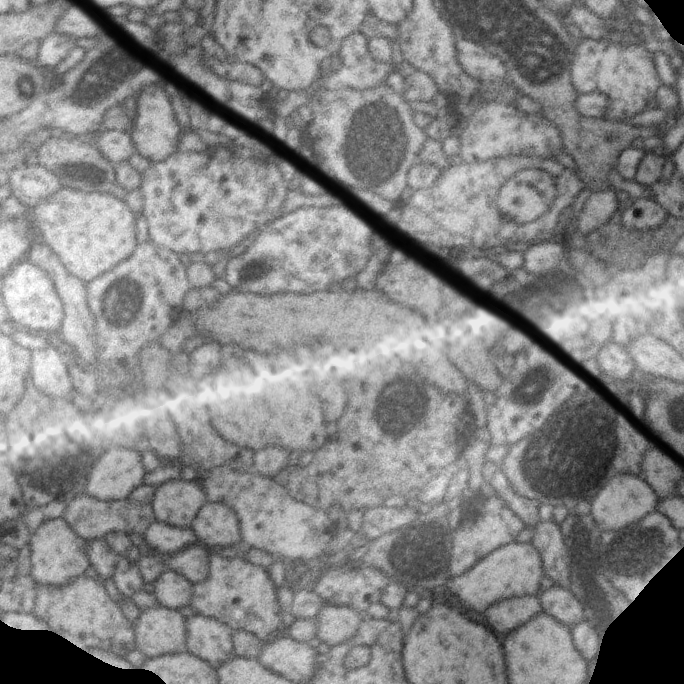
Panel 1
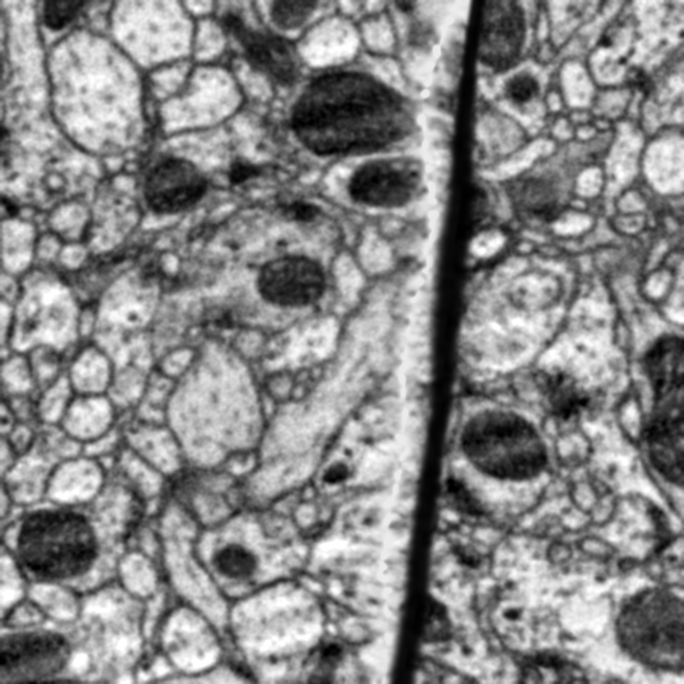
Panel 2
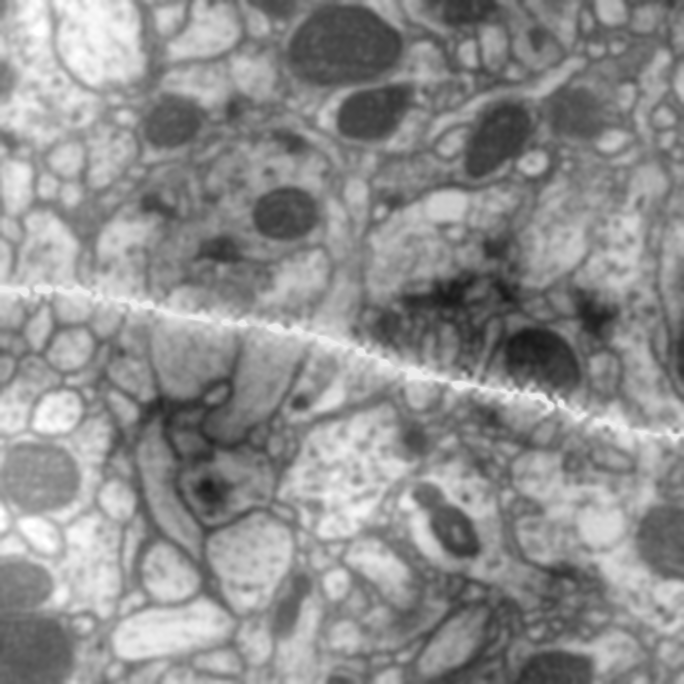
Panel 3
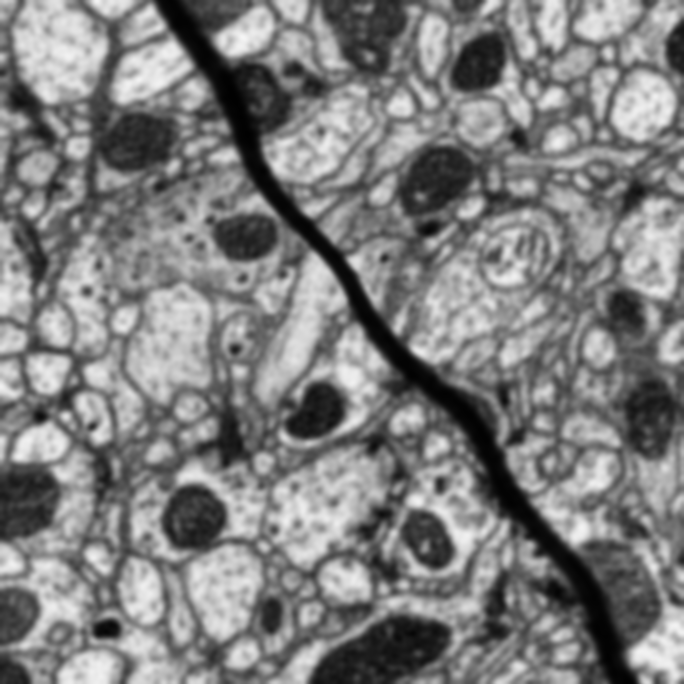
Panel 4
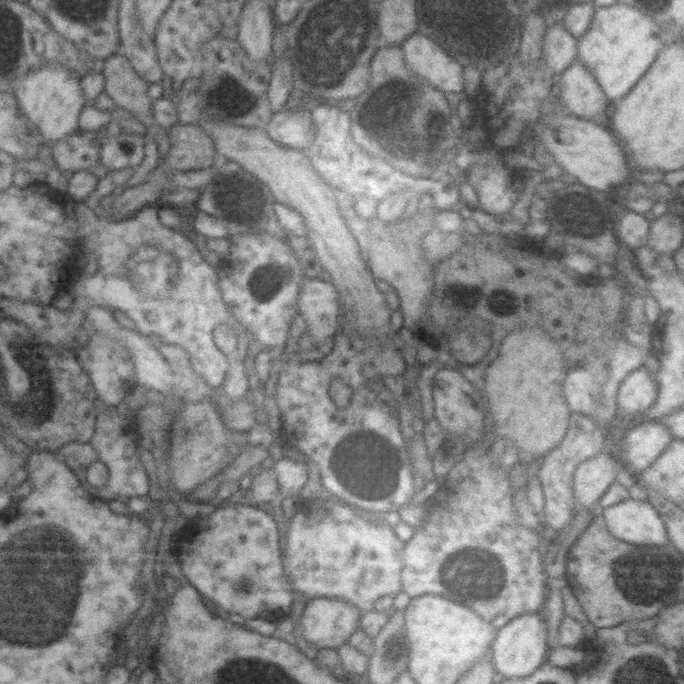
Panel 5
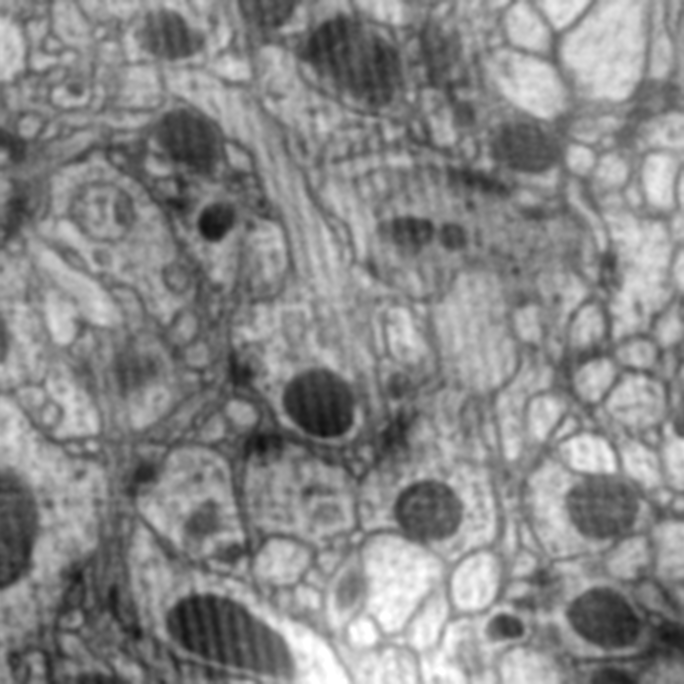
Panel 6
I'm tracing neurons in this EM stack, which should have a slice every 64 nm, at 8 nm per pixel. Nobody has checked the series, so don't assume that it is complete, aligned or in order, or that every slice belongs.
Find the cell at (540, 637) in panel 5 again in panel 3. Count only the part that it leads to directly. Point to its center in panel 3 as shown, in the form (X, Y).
(169, 577)

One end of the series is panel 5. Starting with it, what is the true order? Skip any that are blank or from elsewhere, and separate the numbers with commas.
5, 6, 4, 1, 2, 3

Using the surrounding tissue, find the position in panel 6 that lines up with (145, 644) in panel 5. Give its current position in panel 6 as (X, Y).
(102, 585)

